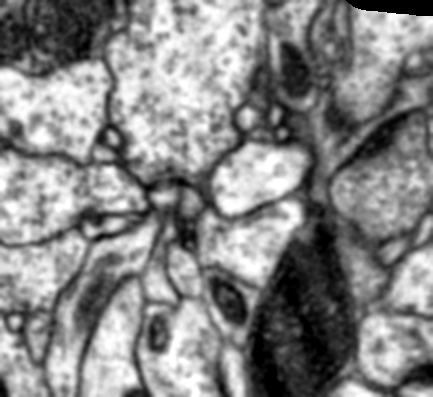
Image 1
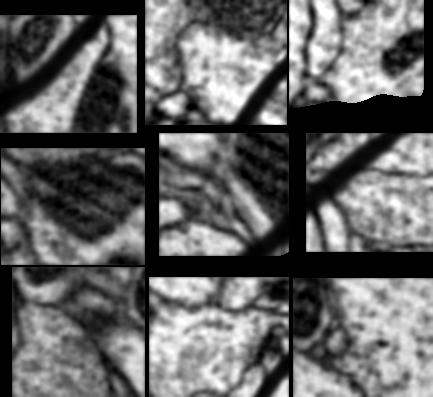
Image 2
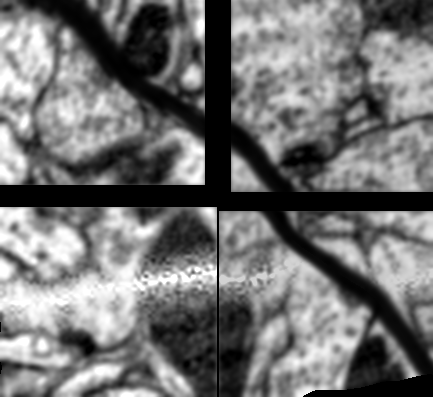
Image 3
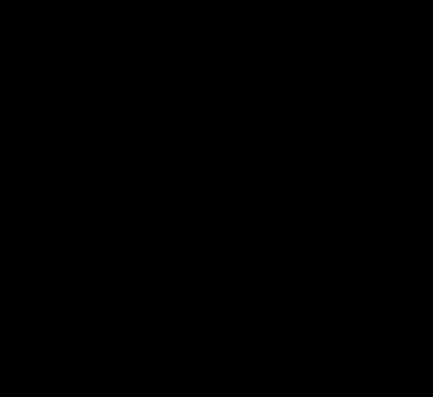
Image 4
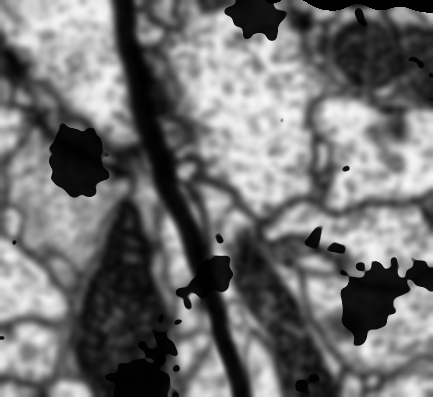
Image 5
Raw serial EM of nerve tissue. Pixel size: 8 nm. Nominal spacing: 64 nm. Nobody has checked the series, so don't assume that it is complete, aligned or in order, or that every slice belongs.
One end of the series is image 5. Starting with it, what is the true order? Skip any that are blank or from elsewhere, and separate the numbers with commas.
5, 1, 3, 2

